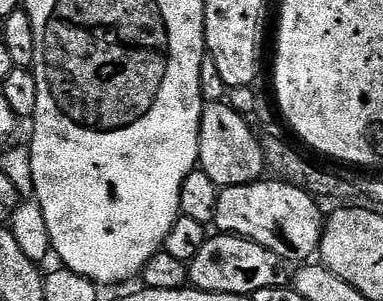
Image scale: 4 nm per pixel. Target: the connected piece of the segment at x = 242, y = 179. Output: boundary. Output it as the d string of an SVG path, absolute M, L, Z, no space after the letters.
M227 102L208 103L203 109L199 127L199 162L198 167L220 189L238 184L254 184L264 175L263 151L259 145L260 137L251 133L246 119L241 117Z

